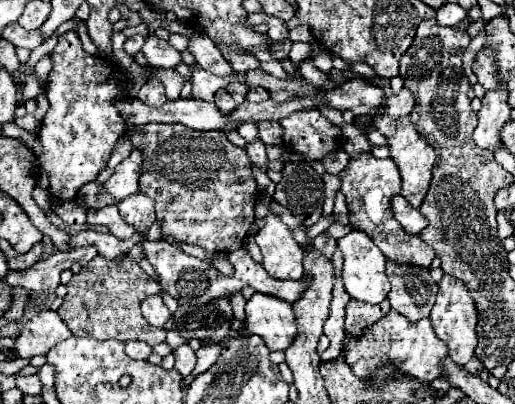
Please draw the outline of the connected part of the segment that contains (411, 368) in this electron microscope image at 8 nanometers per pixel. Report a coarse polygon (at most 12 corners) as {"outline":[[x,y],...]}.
{"outline":[[389,310],[345,354],[359,378],[391,360],[431,382],[447,344],[429,318],[411,324]]}

